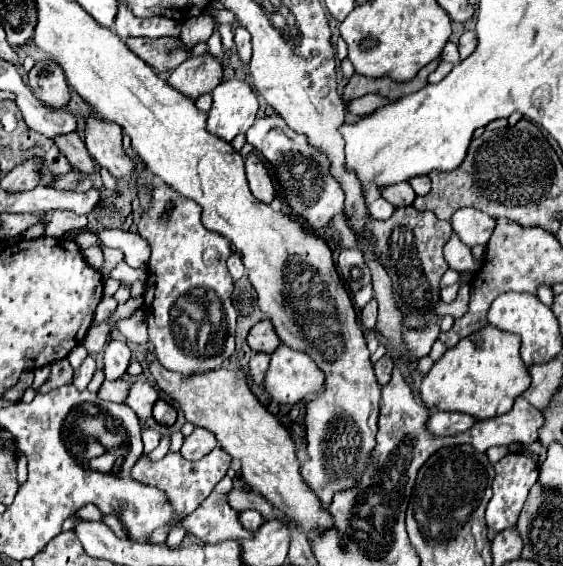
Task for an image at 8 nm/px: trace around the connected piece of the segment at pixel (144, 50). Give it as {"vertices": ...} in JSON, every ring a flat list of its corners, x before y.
{"vertices":[[142,36,140,38,128,38,126,46,134,54,138,54,148,66,158,68,162,72,174,70,186,58,202,55,208,51,207,43,201,42,188,54,181,49,179,38,168,38,168,36,156,38,156,40,154,38,142,38]]}

